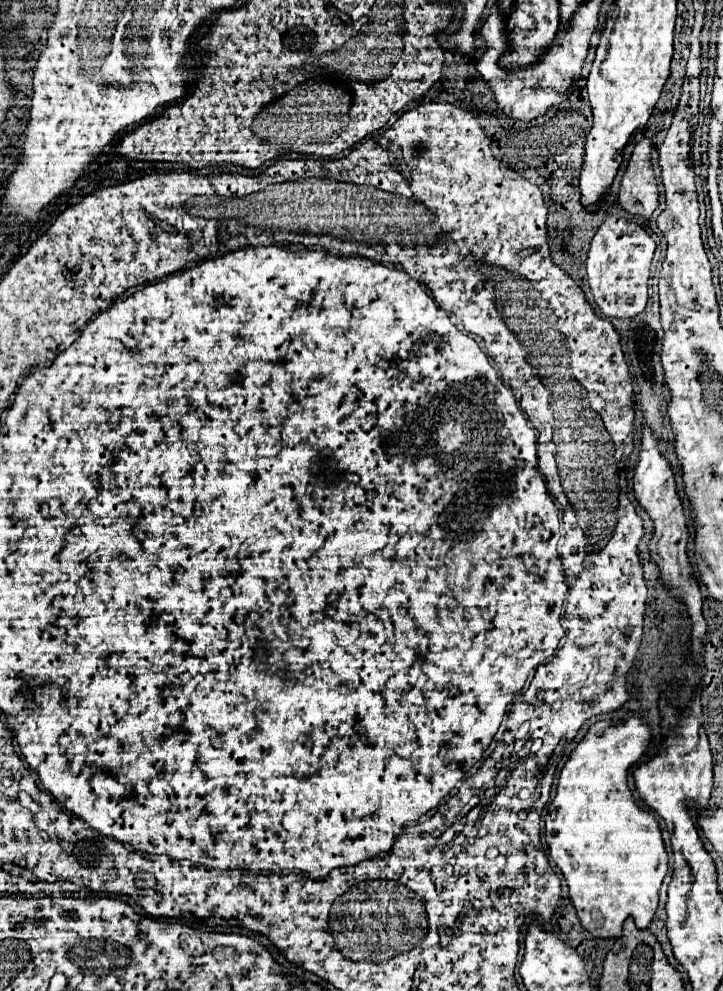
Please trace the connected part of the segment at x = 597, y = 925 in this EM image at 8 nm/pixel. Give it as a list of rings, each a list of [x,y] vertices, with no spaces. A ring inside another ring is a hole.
[[[640,716],[626,720],[626,724],[612,724],[610,720],[596,722],[584,740],[570,754],[560,782],[556,798],[548,808],[546,842],[552,860],[568,882],[568,896],[576,908],[580,924],[594,938],[620,938],[622,924],[628,916],[634,918],[636,928],[646,930],[658,908],[658,890],[668,872],[668,854],[664,850],[662,834],[656,818],[650,812],[642,812],[634,802],[628,788],[628,768],[640,760],[650,744],[650,728]]]

